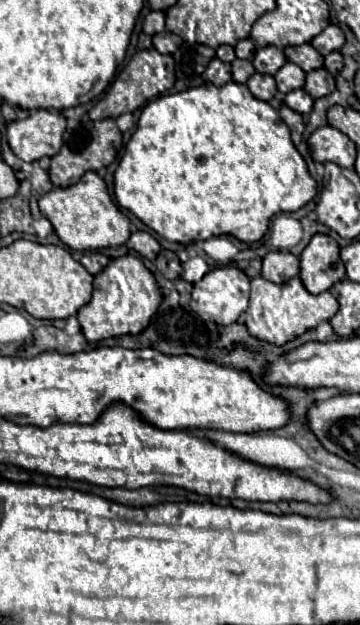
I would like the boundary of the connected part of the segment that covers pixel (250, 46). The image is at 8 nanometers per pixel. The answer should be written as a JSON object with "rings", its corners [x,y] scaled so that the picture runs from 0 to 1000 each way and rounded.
{"rings":[[[689,59],[689,62],[672,62],[661,72],[656,72],[656,91],[661,94],[700,94],[711,85],[711,69]]]}

